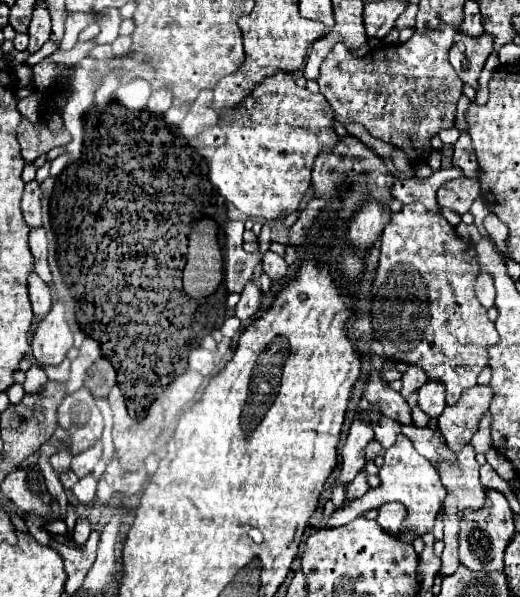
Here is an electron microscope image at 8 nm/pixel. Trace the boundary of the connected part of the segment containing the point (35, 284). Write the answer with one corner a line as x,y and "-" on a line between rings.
31,273
31,277
29,277
29,297
31,297
33,313
37,317
47,315
48,309
51,309
53,297
51,297
49,285
45,281
41,281
41,277
37,273

